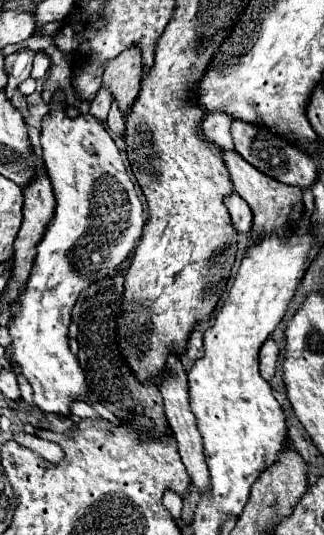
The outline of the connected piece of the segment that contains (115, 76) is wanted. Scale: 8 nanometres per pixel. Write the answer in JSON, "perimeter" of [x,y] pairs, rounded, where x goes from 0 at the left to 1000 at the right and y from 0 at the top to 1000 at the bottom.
{"perimeter":[[[417,90],[386,93],[373,105],[343,112],[318,138],[318,161],[349,176],[386,217],[435,168],[435,97]]]}

